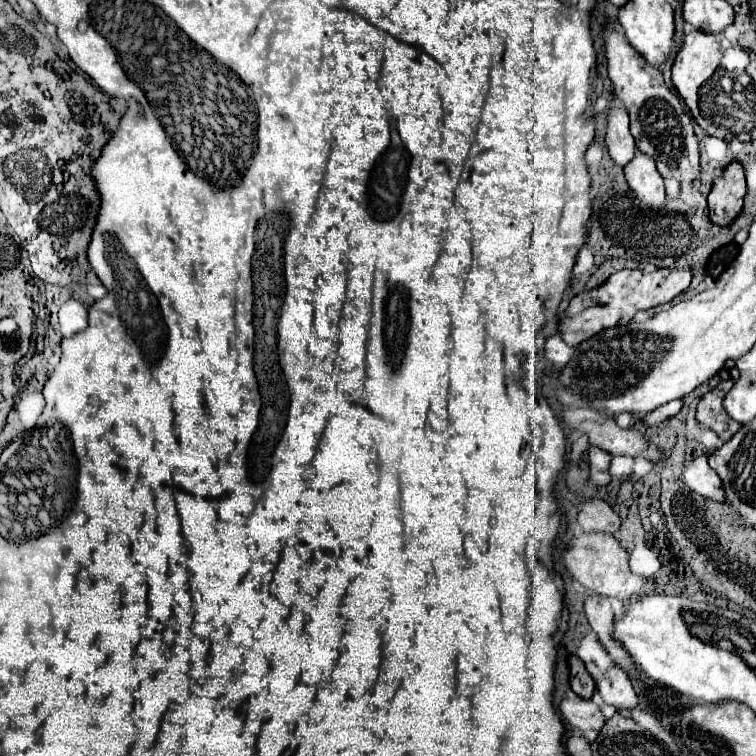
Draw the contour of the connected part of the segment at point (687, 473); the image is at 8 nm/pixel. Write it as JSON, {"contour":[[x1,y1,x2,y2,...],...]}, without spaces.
{"contour":[[696,457,692,461,686,461,682,479,698,495,718,503,726,503,724,485,720,483,720,477,716,475,716,471,712,471,712,467,708,465,706,457]]}

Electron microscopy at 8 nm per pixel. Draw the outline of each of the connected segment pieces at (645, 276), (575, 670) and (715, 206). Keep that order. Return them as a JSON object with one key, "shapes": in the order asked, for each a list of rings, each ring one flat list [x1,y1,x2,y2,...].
{"shapes":[[[628,269,618,271,610,275,608,281,602,283,600,287,592,291,582,291,570,301,566,309,566,317,560,319,560,335,568,345,580,345,584,339,590,339,592,335,598,335,608,327,630,323,638,311,672,301,690,285,690,279,692,279,692,273,688,269,680,273,674,273,670,269,656,269,652,273,628,271]],[[570,657,570,685,572,685,572,691,582,699,590,699,592,693,596,691,594,679,586,671,584,661,578,657]],[[730,163,720,179,714,181,714,187,708,195,710,221,714,225,726,227,742,211,742,199,746,195,746,179,740,163]]]}

